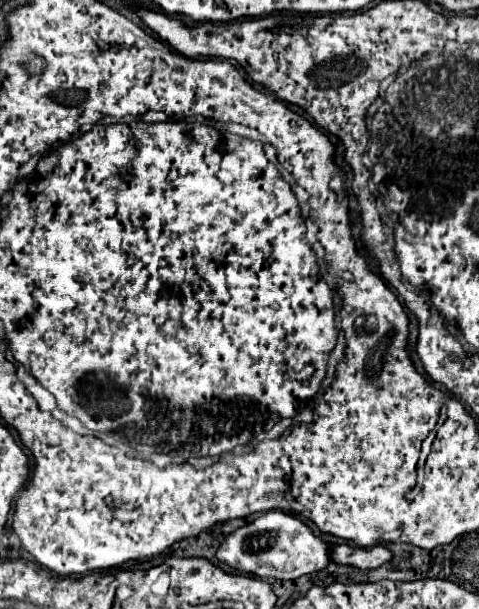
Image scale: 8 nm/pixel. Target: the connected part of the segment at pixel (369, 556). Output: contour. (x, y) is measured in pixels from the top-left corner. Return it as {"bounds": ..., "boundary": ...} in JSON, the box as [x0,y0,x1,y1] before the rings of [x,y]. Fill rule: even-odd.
{"bounds":[330,545,392,569],"boundary":[[[336,545],[330,549],[332,563],[348,565],[356,569],[376,569],[392,559],[392,553],[380,545],[376,547],[350,547],[350,545]]]}

